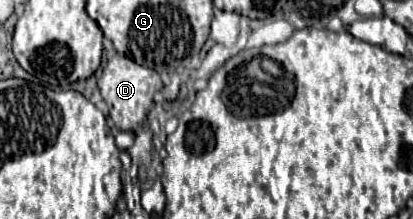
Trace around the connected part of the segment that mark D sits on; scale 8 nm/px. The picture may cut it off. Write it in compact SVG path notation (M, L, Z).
M116 53L112 59L108 59L108 63L102 71L102 77L98 79L98 89L102 93L104 103L108 105L110 119L114 121L114 125L122 131L136 131L136 129L140 129L142 121L146 119L148 109L154 103L152 101L154 93L158 89L162 89L162 81L154 69L142 67L142 65L134 63L132 59Z

